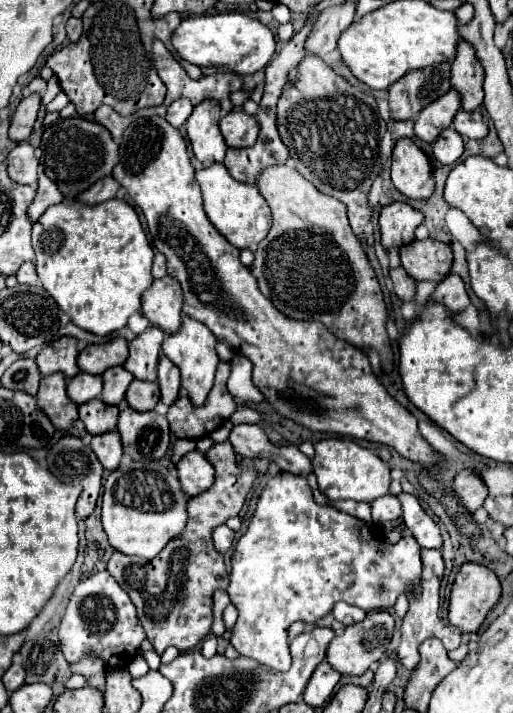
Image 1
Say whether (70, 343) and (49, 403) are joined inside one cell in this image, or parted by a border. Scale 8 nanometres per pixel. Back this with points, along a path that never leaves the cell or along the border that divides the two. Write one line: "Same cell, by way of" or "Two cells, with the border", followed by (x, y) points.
Two cells, with the border (42, 377), (50, 376), (51, 374), (61, 373), (62, 375), (65, 375), (65, 378), (67, 380)

